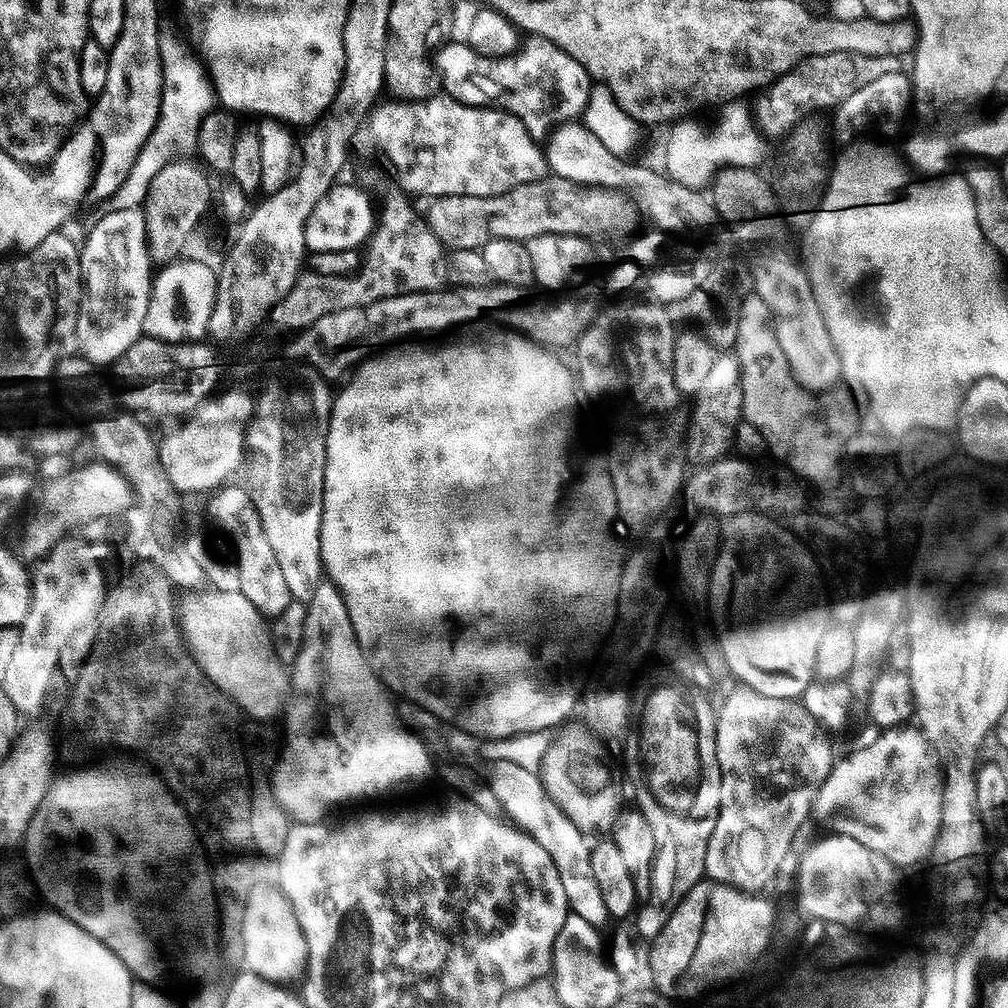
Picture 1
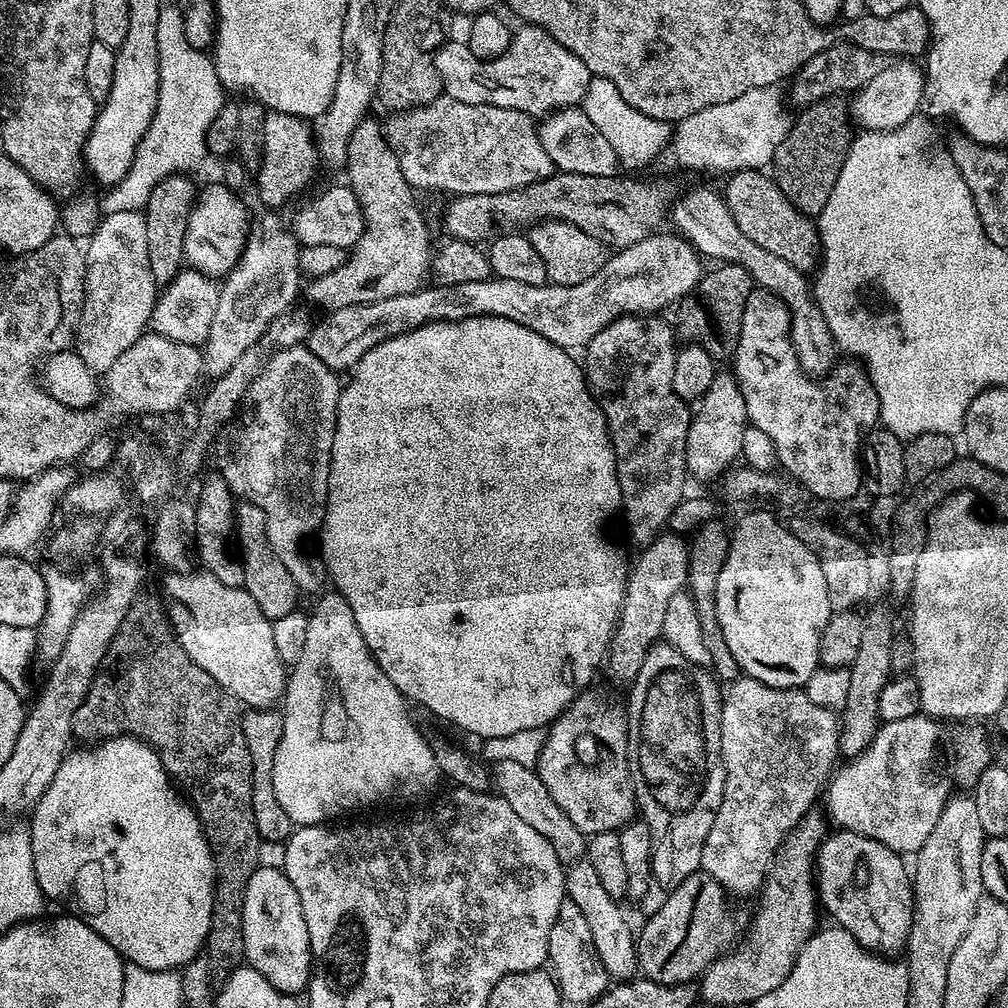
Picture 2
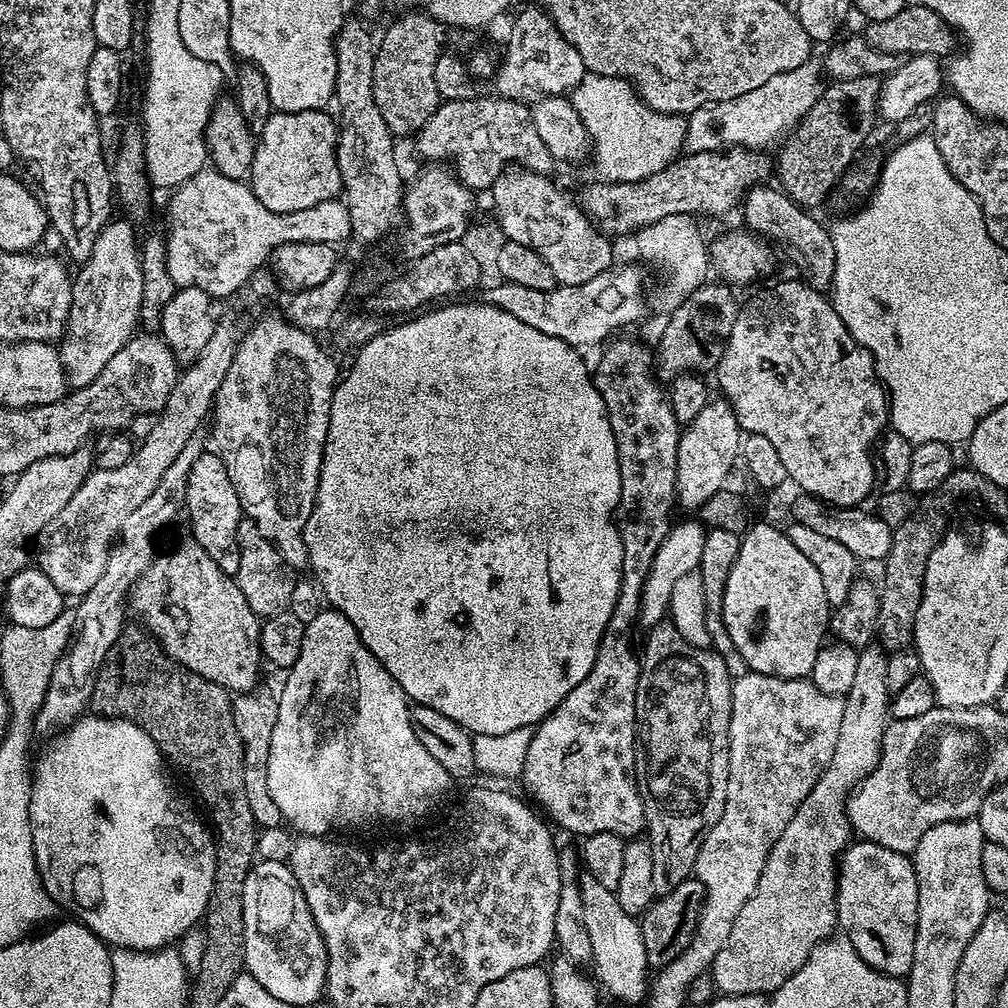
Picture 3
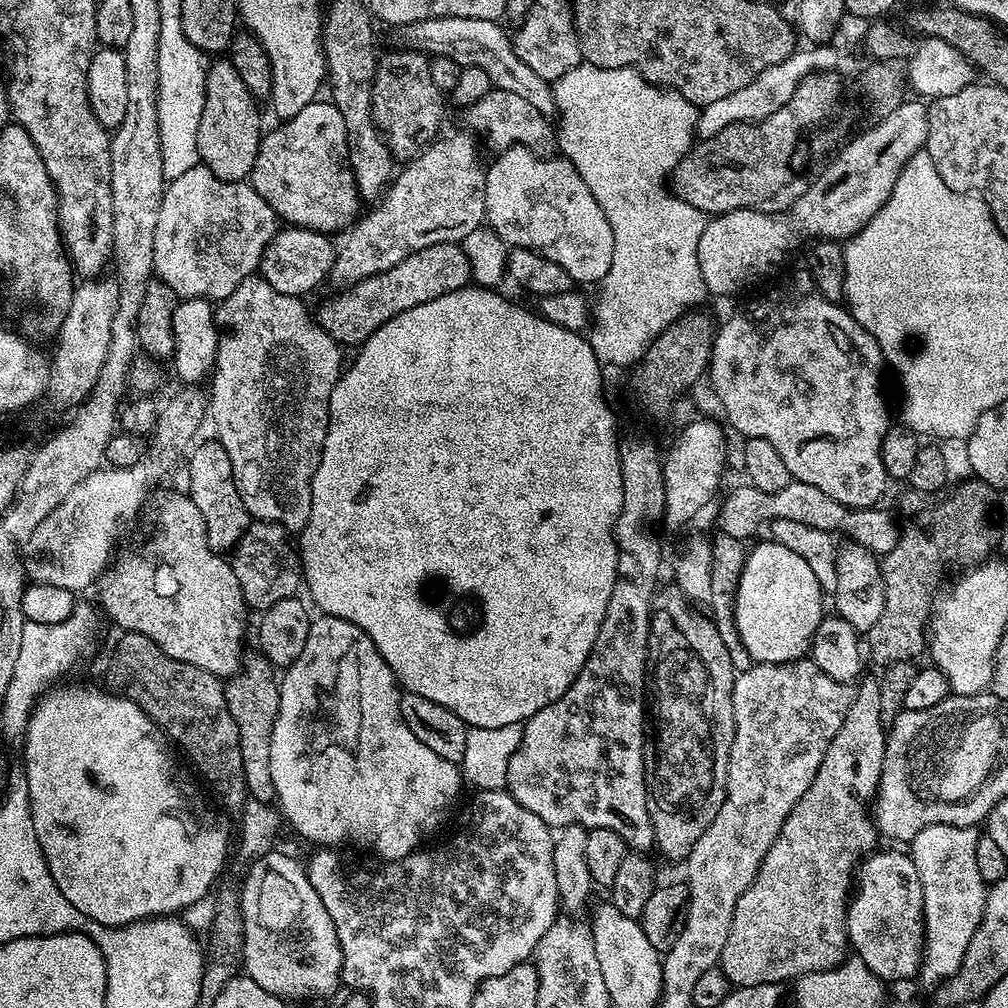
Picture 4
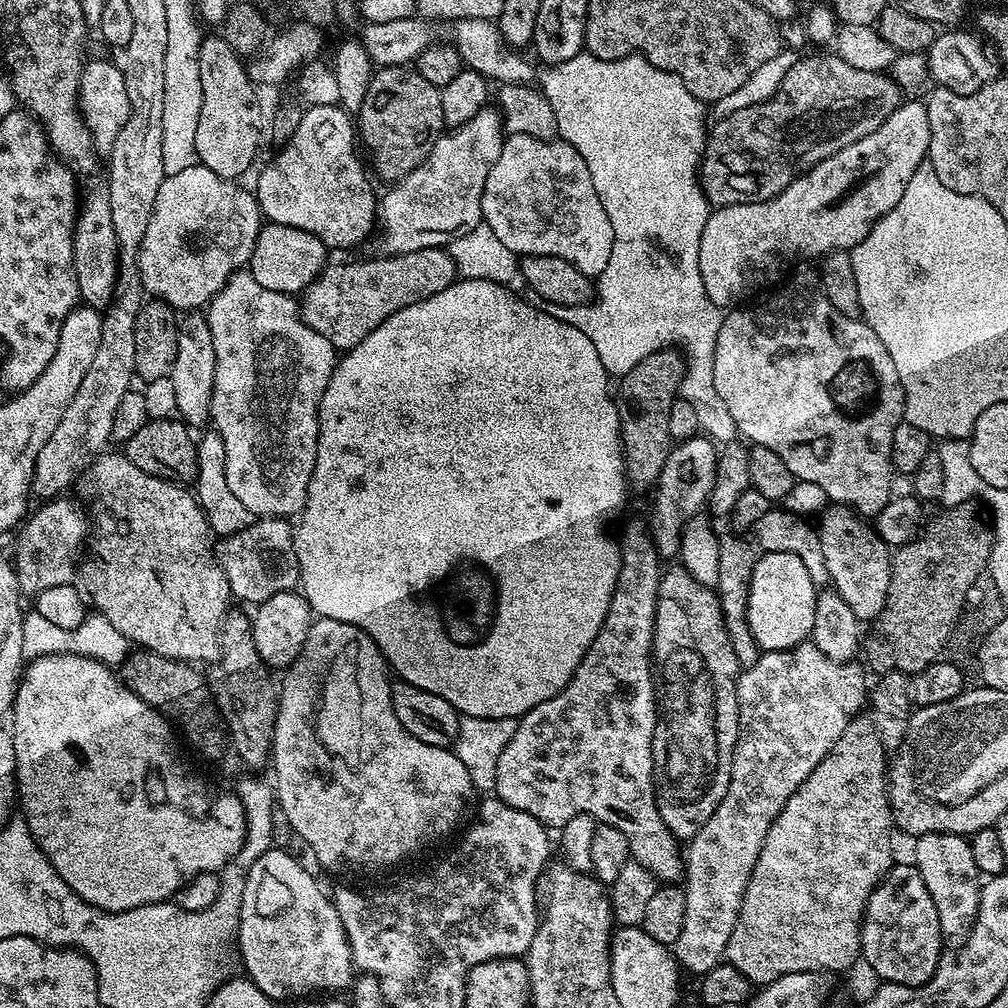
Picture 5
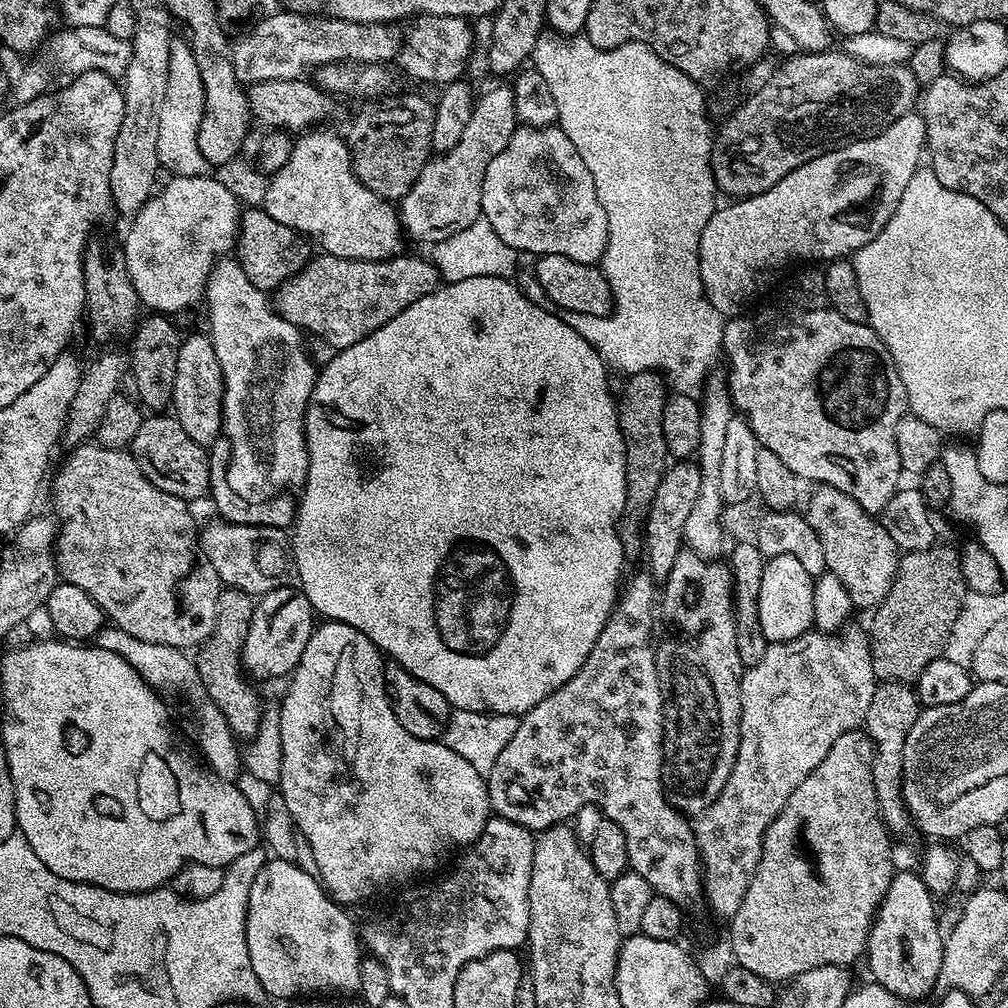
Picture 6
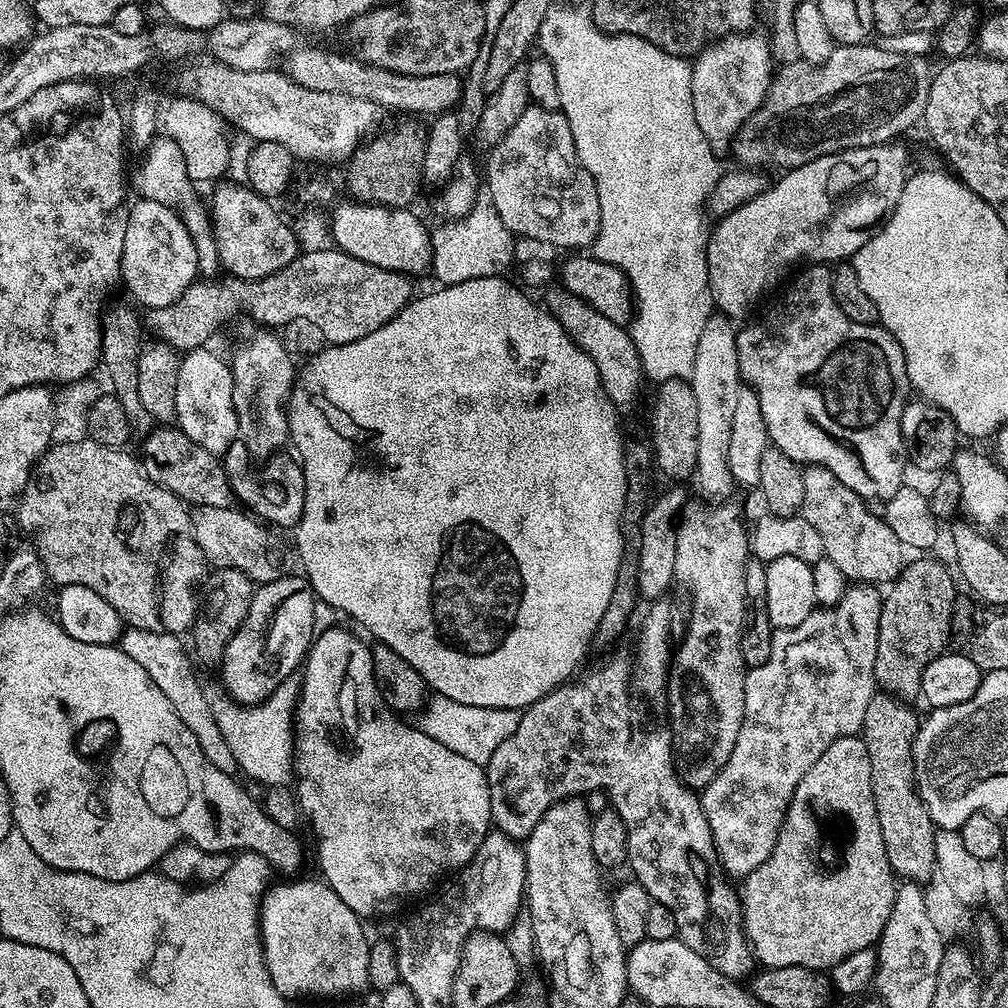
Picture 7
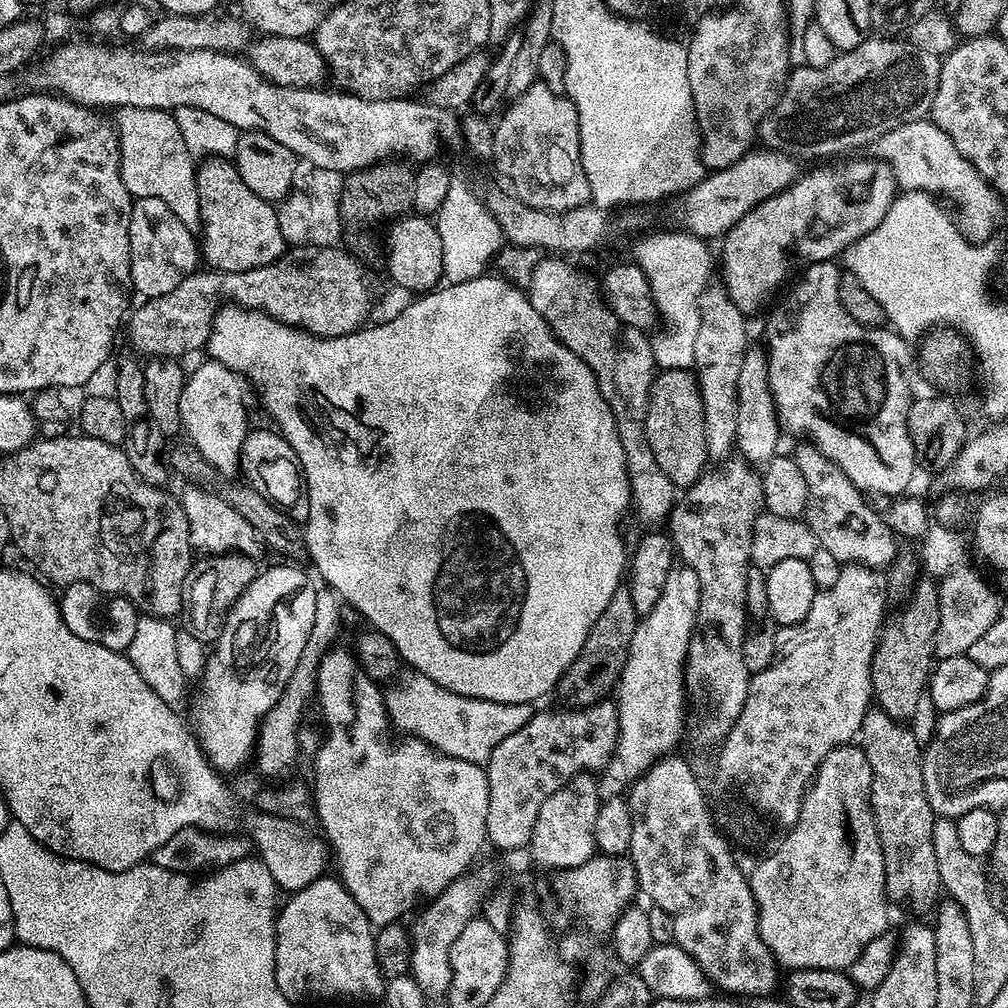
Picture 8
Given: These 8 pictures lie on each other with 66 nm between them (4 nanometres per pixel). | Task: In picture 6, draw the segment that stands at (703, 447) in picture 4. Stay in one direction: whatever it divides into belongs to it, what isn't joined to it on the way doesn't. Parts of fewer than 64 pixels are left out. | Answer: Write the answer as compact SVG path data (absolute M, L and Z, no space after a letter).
M680 458L669 463L664 469L662 482L658 482L658 491L654 493L654 502L650 505L650 514L644 519L644 554L643 559L648 560L646 571L653 580L664 581L674 570L674 562L678 554L685 551L684 531L686 518L698 499L698 490L701 487L699 466L688 458Z

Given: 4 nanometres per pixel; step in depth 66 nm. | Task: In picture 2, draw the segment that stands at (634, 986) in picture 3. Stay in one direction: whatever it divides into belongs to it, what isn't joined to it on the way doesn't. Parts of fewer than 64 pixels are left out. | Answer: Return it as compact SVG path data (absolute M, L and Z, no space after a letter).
M510 759L497 760L491 765L490 775L495 791L499 791L497 793L518 814L518 818L529 823L538 834L542 834L554 846L560 865L565 872L565 895L582 910L592 933L596 952L609 977L618 982L633 979L638 970L635 954L636 936L620 910L619 901L614 900L603 889L598 874L590 863L585 833L580 832L570 822L570 818L551 797L546 784L542 782L531 765L513 762Z

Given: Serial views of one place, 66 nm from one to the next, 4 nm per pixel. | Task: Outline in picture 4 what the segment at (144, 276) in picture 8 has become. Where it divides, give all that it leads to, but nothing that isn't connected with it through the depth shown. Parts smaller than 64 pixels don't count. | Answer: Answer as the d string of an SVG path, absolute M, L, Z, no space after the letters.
M203 166L186 170L186 174L167 181L162 206L158 210L152 250L155 279L165 283L179 298L189 300L201 296L204 300L222 301L238 290L243 279L259 269L263 252L277 231L276 211L252 189L251 183L223 181Z

